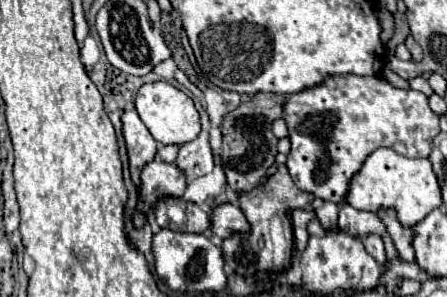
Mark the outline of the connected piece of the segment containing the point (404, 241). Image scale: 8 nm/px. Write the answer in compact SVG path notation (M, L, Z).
M389 209L381 211L379 217L381 217L381 221L387 225L391 237L393 237L393 243L395 243L397 251L401 253L401 257L403 257L405 261L413 261L413 247L411 247L411 237L413 237L413 233L411 233L411 229L409 229L409 227L403 227L403 225L397 221L397 217L393 217L393 213L389 213Z

